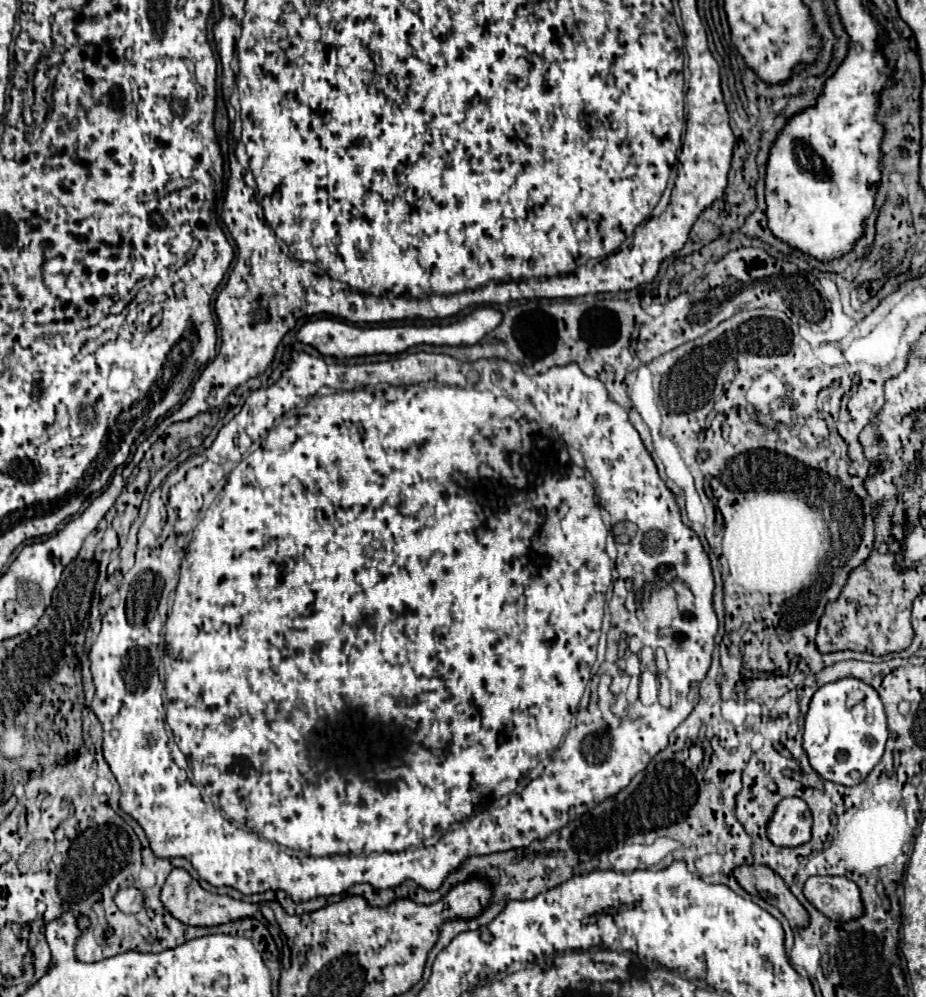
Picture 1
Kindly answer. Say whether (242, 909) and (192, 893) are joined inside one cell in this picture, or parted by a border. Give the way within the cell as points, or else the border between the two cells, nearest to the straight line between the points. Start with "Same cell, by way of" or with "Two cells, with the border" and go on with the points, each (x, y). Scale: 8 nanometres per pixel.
Same cell, by way of (228, 904)

